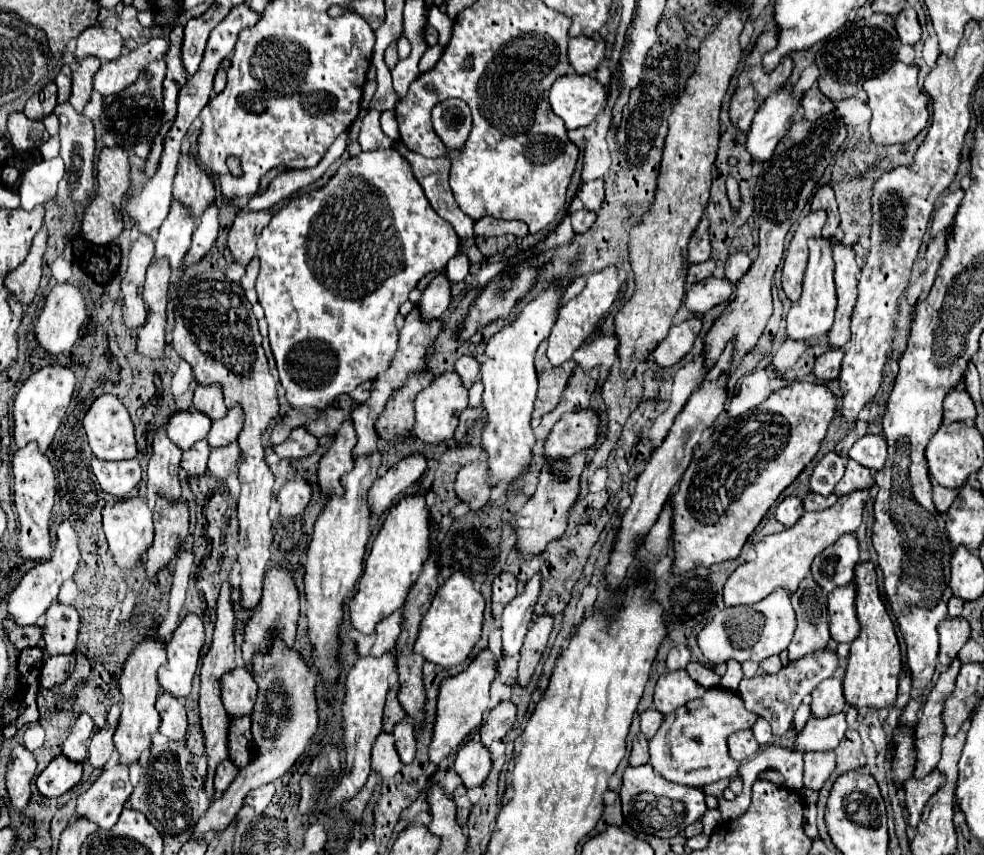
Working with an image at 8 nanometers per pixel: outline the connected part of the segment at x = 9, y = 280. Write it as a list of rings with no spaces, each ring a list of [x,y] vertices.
[[[43,226],[37,236],[33,238],[33,246],[29,250],[29,256],[21,266],[17,266],[7,278],[5,278],[5,290],[23,306],[29,306],[35,300],[35,294],[39,290],[39,280],[43,272],[43,252],[47,244],[47,228]]]

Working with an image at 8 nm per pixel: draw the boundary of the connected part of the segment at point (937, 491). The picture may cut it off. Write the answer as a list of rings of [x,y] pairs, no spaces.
[[[935,486],[935,488],[933,488],[933,502],[935,502],[935,508],[937,508],[941,514],[945,514],[945,512],[951,508],[953,500],[957,498],[957,494],[959,494],[959,490]]]

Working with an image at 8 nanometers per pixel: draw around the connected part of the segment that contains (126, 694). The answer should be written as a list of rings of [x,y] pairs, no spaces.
[[[149,636],[145,642],[135,646],[135,650],[129,654],[123,674],[119,678],[121,694],[123,694],[123,710],[121,710],[121,720],[115,730],[113,742],[119,752],[119,762],[125,766],[131,766],[139,762],[141,754],[151,748],[151,736],[159,730],[161,716],[155,710],[155,700],[159,694],[159,682],[157,682],[157,670],[167,662],[165,658],[165,646],[157,646],[153,638]]]

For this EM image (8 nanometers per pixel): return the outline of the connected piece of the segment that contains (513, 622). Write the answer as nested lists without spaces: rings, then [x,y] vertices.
[[[535,574],[503,610],[501,630],[503,630],[503,652],[517,654],[521,650],[523,638],[527,634],[529,622],[533,620],[533,608],[541,594],[541,574]]]

